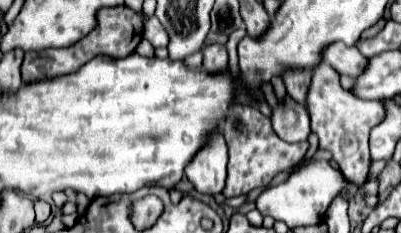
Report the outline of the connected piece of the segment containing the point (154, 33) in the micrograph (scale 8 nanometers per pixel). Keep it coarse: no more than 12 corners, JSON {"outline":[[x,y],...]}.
{"outline":[[156,16],[146,22],[144,38],[154,48],[168,44],[168,34]]}

